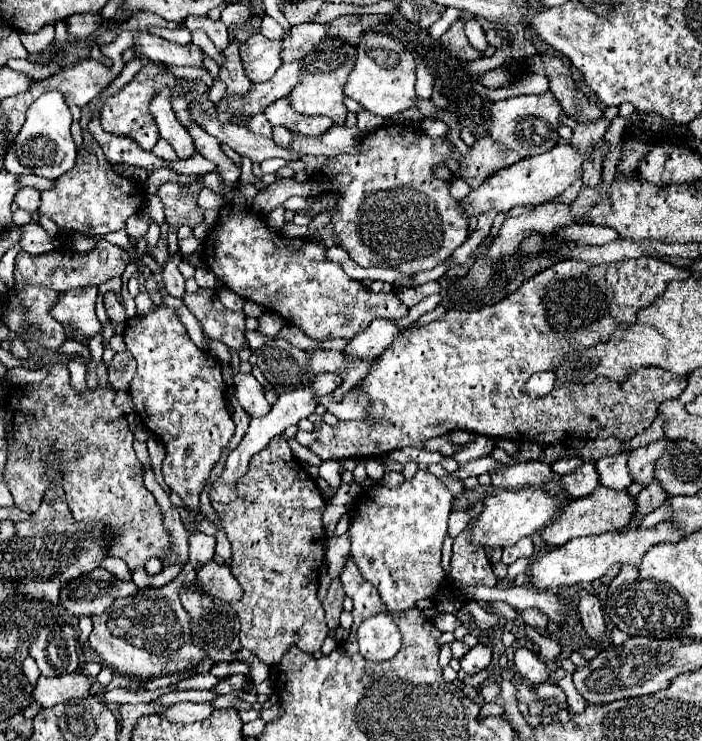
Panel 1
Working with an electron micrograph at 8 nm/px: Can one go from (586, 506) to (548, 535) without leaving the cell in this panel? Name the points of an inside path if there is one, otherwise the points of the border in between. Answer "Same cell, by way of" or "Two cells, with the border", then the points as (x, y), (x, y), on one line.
Same cell, by way of (566, 523)

